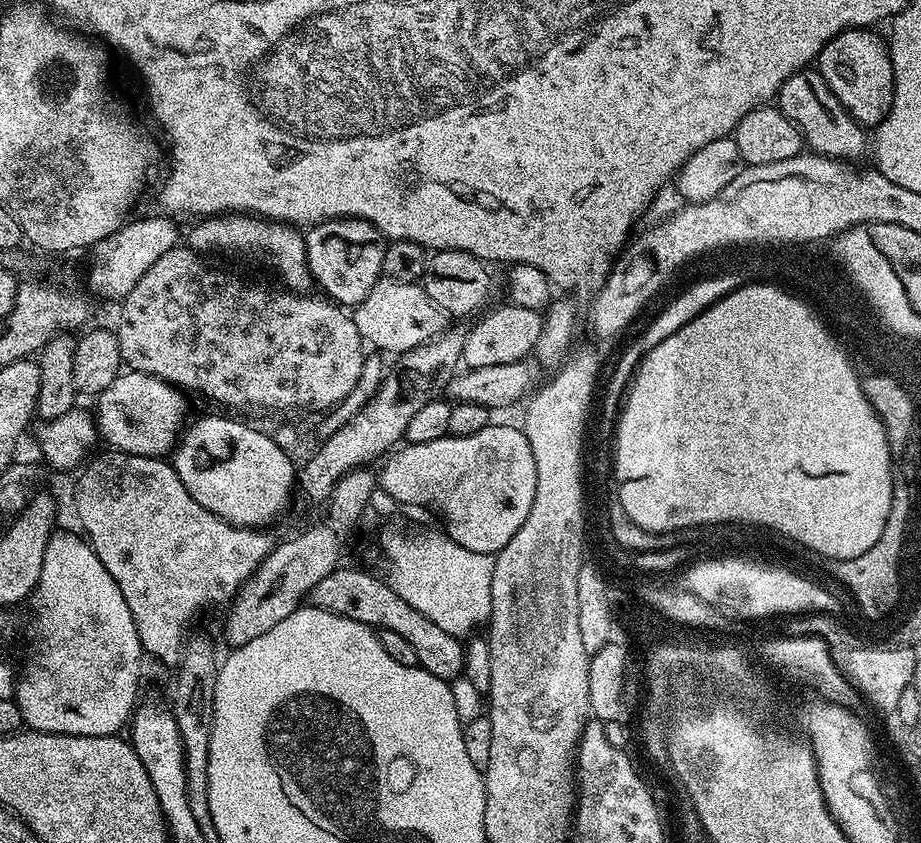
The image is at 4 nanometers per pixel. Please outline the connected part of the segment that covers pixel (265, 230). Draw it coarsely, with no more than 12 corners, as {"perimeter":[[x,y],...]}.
{"perimeter":[[259,216],[212,218],[189,234],[193,252],[253,252],[284,272],[314,281],[304,236]]}

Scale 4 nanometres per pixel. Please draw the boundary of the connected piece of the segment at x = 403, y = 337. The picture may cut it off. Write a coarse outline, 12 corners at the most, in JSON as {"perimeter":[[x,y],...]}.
{"perimeter":[[377,280],[355,305],[365,345],[391,354],[450,324],[419,283]]}

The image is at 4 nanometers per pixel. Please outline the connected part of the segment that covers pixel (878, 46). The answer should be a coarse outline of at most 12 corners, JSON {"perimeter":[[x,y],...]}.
{"perimeter":[[868,28],[824,45],[820,77],[862,126],[896,89],[889,45]]}

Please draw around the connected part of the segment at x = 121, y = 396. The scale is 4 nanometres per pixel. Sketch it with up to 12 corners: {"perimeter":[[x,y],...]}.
{"perimeter":[[131,370],[94,400],[99,439],[167,457],[189,419],[181,389]]}

